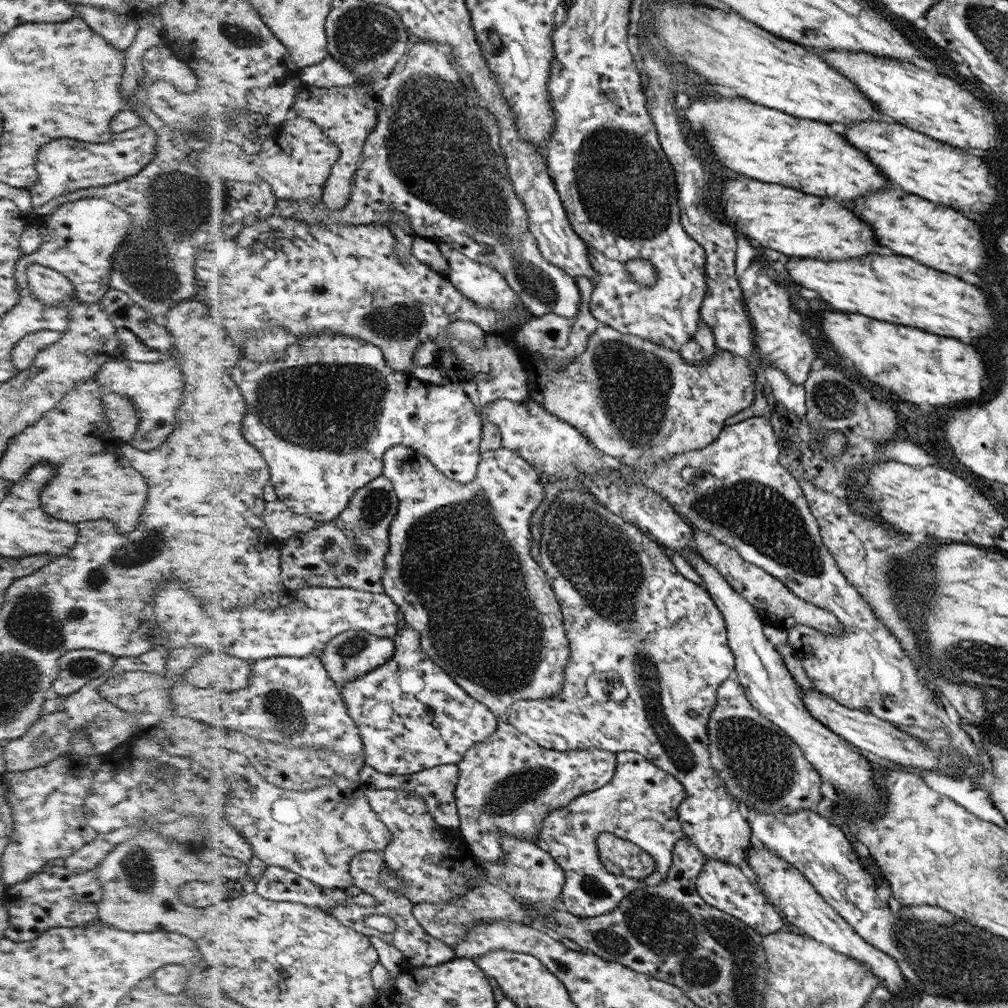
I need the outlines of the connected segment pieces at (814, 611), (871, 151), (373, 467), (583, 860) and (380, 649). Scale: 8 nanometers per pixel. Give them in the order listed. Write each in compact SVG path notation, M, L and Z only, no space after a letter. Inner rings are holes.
M692 524L690 525L693 532L693 540L695 540L695 550L727 579L727 582L731 584L736 592L742 595L752 606L755 606L755 610L761 615L764 625L789 631L797 624L800 624L814 626L816 630L823 630L826 634L840 634L844 632L843 624L831 611L816 606L814 603L808 603L808 600L800 599L787 584L784 584L769 571L765 571L763 567L748 562L735 548L726 546L719 539L708 534L707 531L700 530Z
M862 122L862 124L848 124L844 130L852 146L860 148L884 175L891 180L893 187L900 187L902 190L912 194L917 194L930 202L940 203L942 206L949 206L957 211L963 212L988 212L996 208L998 198L1000 198L1000 180L996 174L988 168L988 164L982 157L972 156L968 152L963 152L960 148L949 146L938 139L929 138L919 131L911 130L910 127L901 123L889 122Z
M314 332L313 335L296 339L287 350L285 359L268 362L256 362L246 357L242 358L239 365L234 370L235 381L240 384L240 389L247 398L248 414L243 420L243 431L246 434L248 442L251 442L267 458L271 466L271 482L276 487L279 497L294 512L309 516L317 520L320 525L327 524L336 520L351 505L355 494L365 486L372 484L378 477L382 477L386 470L386 454L395 446L406 445L428 455L434 464L447 474L451 479L468 484L475 480L478 474L478 466L481 461L481 454L478 454L480 446L480 417L474 422L474 406L470 402L470 395L464 392L464 418L460 418L460 398L462 398L462 388L460 383L453 383L447 386L438 386L432 383L426 383L414 374L400 372L392 366L385 356L383 348L372 344L371 342L351 337L350 335L341 335L328 332Z
M627 750L618 753L614 778L607 785L581 794L564 808L548 813L537 845L566 871L566 884L560 898L563 909L584 918L608 915L632 892L666 880L674 864L675 842L686 836L678 822L680 806L686 796L685 786L675 775L656 766L639 751ZM603 832L637 844L656 861L655 869L641 879L610 874L598 862L596 839Z
M364 629L352 630L336 637L331 645L324 650L322 658L327 663L327 669L331 671L331 677L335 679L342 690L342 686L345 686L345 684L361 676L366 676L369 672L390 662L398 652L398 645L393 637L382 638L370 634Z

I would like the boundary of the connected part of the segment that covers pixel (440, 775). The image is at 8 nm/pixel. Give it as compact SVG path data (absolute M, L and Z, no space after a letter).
M457 764L440 765L430 770L409 775L390 775L380 772L373 766L366 765L361 770L361 780L367 789L399 788L417 792L428 801L432 814L435 815L435 819L441 825L455 830L458 830L460 826L460 811L457 803L457 786L460 780L460 767Z

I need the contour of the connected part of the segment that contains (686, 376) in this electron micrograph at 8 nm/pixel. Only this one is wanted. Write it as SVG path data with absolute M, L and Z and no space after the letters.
M611 326L598 327L590 336L586 348L581 355L575 356L571 363L565 364L559 373L555 373L551 367L547 365L542 358L538 358L536 354L531 351L524 350L523 361L527 363L528 375L531 380L528 381L529 393L528 399L538 404L543 404L543 407L550 413L554 414L556 418L562 418L566 422L570 422L572 426L578 427L587 438L591 439L596 447L603 451L603 454L613 460L623 462L628 466L635 466L636 470L653 472L655 466L659 462L671 460L677 454L688 452L689 450L700 450L710 445L712 441L727 426L728 420L733 418L736 413L741 410L748 409L755 402L757 375L754 373L752 367L748 365L748 360L740 355L732 354L727 350L715 347L715 355L703 360L698 366L695 363L688 363L683 355L678 350L670 350L667 346L660 346L659 343L652 342L651 339L640 338L635 334L628 334L627 332L616 330Z

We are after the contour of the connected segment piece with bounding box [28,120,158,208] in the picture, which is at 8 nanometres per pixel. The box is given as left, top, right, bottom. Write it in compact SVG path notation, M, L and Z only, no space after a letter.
M144 120L136 128L112 134L108 143L94 144L67 137L52 140L37 150L34 168L38 183L28 188L31 206L43 206L65 192L108 185L135 176L156 157L157 146L158 134Z

